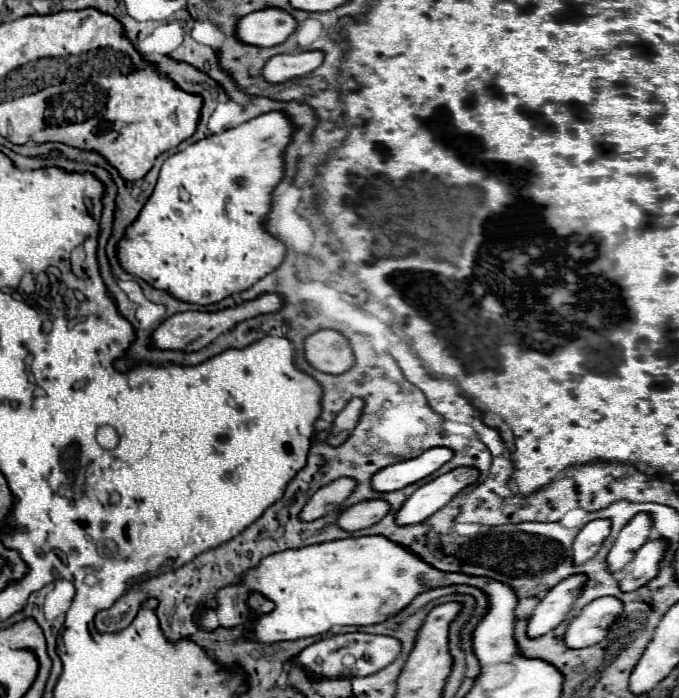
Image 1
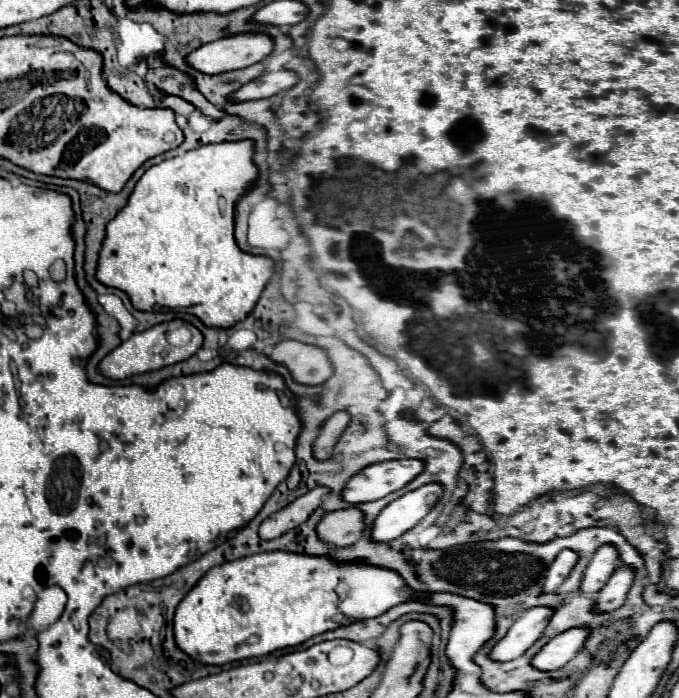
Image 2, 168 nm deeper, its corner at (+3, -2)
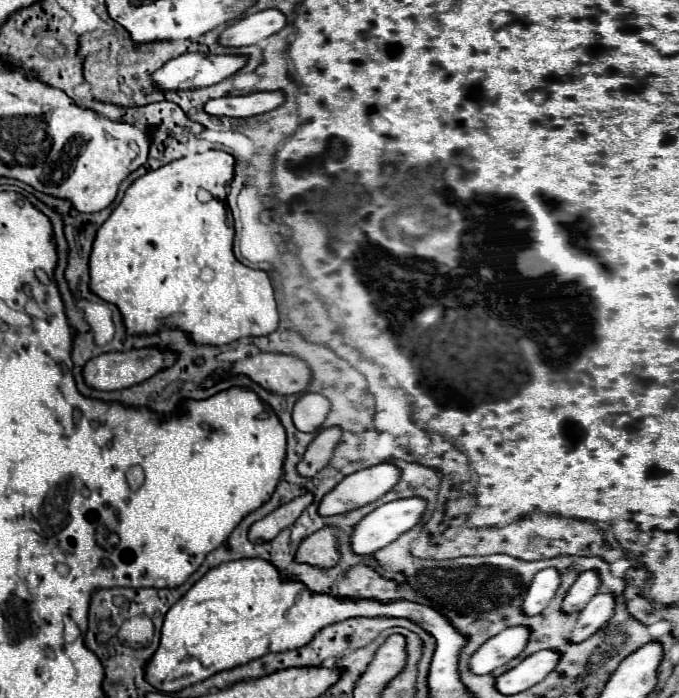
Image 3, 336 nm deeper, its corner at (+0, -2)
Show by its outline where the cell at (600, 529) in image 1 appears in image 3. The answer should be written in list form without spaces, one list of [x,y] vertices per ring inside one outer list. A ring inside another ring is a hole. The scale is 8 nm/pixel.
[[[549,567],[549,569],[543,569],[535,575],[535,579],[531,581],[529,585],[529,591],[525,595],[525,601],[523,601],[523,611],[527,615],[537,615],[541,613],[549,601],[553,599],[553,595],[557,593],[561,585],[561,575],[557,569]]]

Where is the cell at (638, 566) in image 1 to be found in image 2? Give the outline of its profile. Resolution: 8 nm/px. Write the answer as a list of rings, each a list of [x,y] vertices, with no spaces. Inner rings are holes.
[[[630,567],[616,569],[614,575],[606,581],[606,585],[596,593],[592,611],[608,613],[608,611],[620,609],[624,605],[626,593],[632,587],[632,577],[634,577],[634,569],[630,569]]]

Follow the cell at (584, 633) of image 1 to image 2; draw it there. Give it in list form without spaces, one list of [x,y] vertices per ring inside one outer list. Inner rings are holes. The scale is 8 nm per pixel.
[[[586,627],[568,629],[556,635],[532,657],[532,667],[536,667],[538,671],[556,671],[564,667],[584,647],[586,637],[588,637]]]

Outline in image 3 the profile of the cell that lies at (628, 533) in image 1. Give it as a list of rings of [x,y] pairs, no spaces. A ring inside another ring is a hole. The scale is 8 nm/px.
[[[589,569],[589,571],[583,571],[577,581],[571,585],[565,601],[563,601],[563,611],[567,613],[575,613],[575,611],[581,611],[593,595],[597,595],[601,587],[601,577],[595,569]]]

